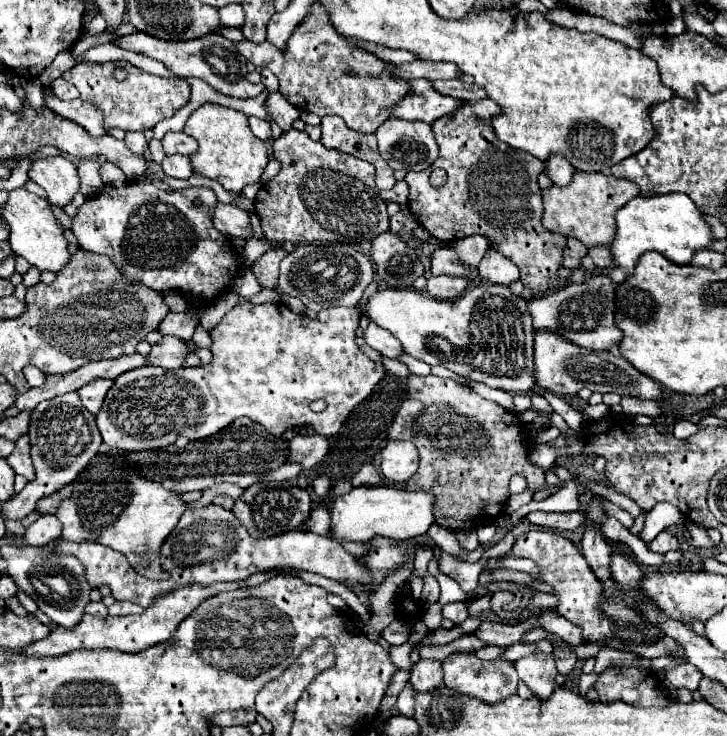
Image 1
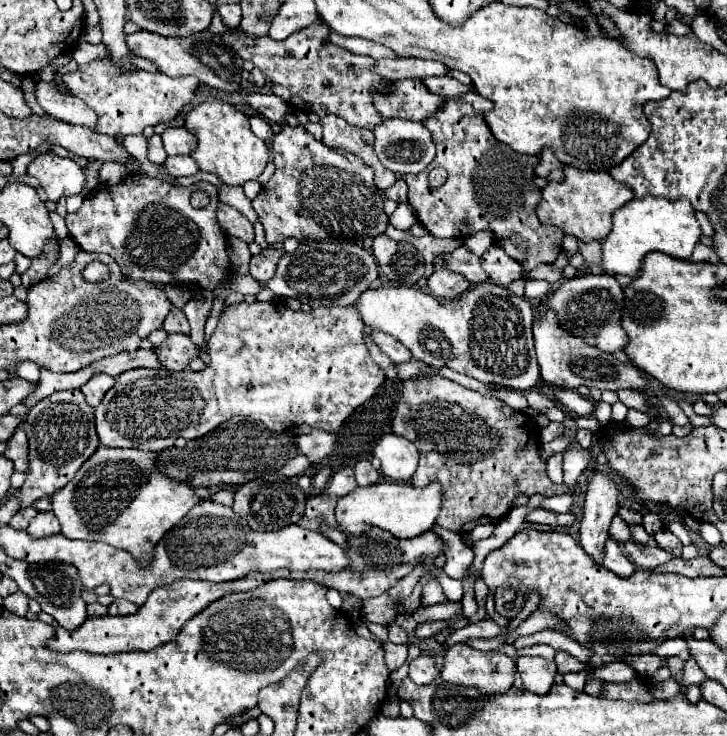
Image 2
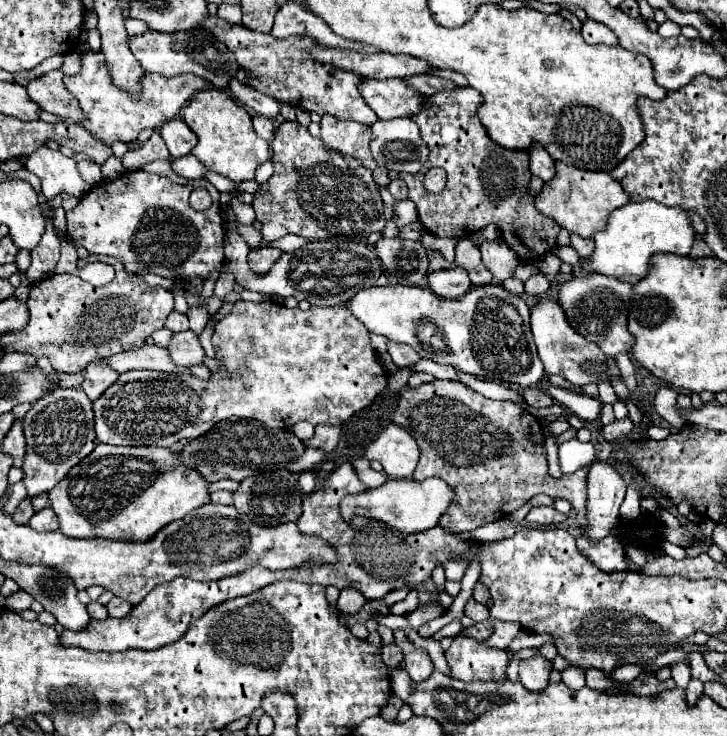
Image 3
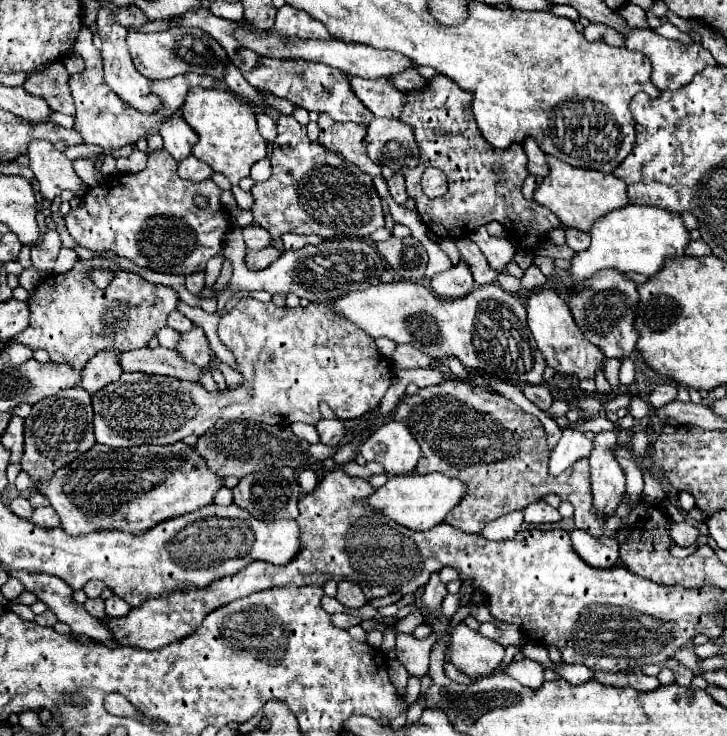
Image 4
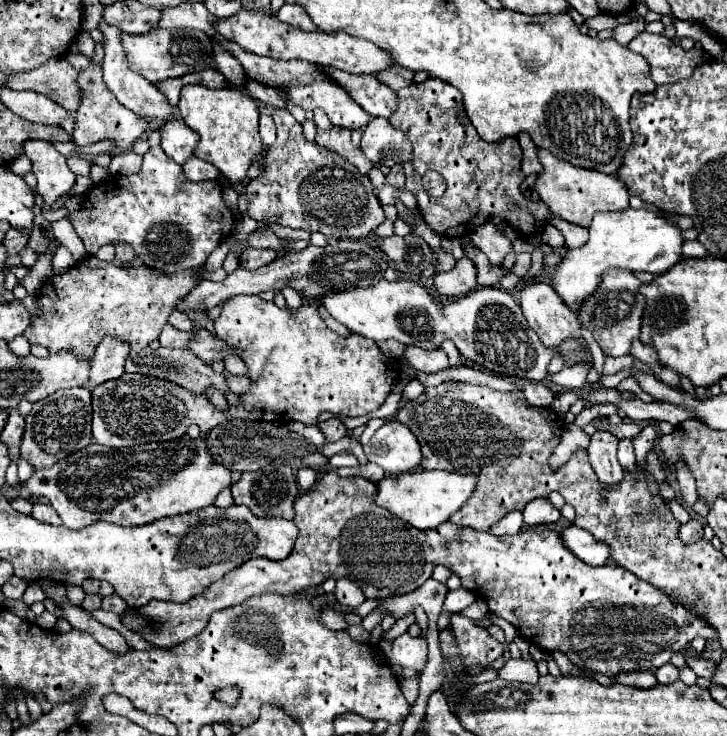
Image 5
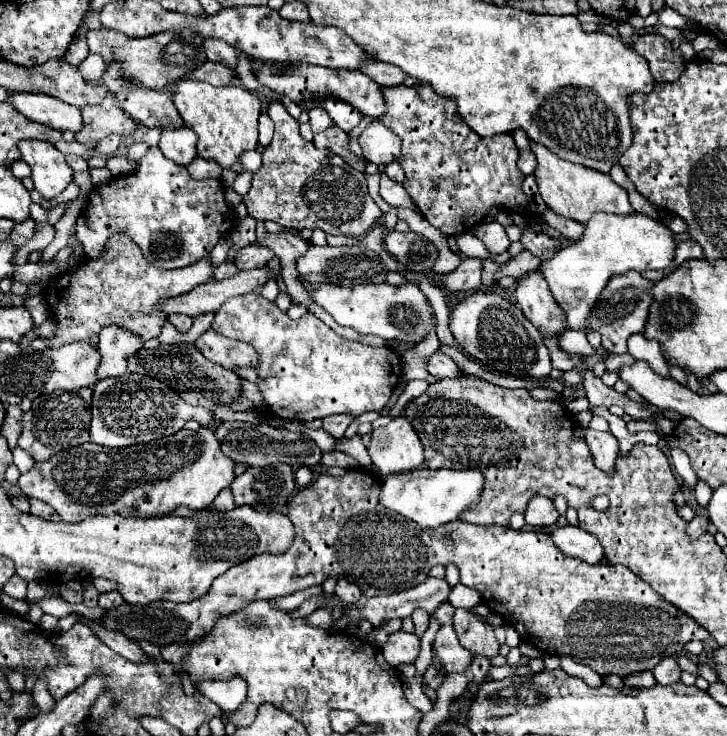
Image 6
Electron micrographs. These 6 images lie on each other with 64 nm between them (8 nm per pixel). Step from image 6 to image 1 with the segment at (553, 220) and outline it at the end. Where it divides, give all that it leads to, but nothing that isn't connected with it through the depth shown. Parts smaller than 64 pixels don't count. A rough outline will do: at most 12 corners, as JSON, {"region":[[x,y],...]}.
{"region":[[608,246],[588,248],[598,268],[612,264]]}

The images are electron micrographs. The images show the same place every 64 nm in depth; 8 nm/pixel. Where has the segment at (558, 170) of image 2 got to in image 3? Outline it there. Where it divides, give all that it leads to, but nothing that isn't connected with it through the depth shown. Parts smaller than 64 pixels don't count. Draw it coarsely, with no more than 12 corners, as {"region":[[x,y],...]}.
{"region":[[544,146],[528,148],[530,172],[544,182],[554,176],[554,160]]}

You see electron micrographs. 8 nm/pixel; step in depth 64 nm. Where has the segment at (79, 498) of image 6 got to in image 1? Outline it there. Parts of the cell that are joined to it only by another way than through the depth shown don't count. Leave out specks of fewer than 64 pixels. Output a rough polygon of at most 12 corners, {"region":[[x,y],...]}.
{"region":[[98,454],[56,510],[62,538],[164,580],[160,546],[188,508]]}

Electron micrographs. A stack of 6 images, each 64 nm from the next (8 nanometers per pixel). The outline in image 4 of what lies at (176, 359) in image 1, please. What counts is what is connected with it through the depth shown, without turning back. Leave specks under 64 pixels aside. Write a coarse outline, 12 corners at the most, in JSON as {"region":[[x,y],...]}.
{"region":[[202,328],[182,334],[176,348],[186,360],[208,368],[214,352]]}

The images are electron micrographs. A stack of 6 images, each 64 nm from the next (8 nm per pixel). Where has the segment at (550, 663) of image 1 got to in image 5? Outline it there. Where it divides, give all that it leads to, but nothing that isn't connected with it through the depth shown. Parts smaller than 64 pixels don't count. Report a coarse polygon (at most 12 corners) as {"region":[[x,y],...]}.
{"region":[[508,660],[498,676],[510,682],[536,682],[534,660]]}

